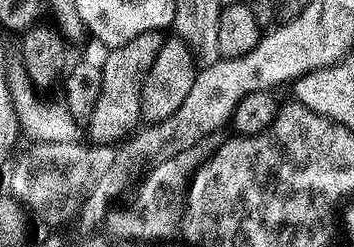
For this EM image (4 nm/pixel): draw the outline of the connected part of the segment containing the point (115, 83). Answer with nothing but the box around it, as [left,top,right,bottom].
[87,32,165,145]

